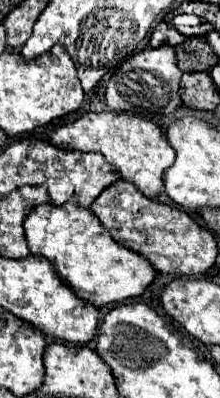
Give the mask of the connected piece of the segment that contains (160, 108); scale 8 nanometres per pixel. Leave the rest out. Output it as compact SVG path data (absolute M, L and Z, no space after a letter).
M164 21L158 23L158 27L154 29L154 33L150 37L150 45L158 47L158 49L144 49L144 51L132 55L110 75L108 85L106 85L106 95L104 95L106 105L112 111L138 113L138 117L150 119L160 127L168 125L170 117L174 117L178 107L182 107L182 99L178 93L182 71L176 65L176 53L172 47L180 45L184 39L186 37L182 37L182 33L178 33L172 25L168 25Z

